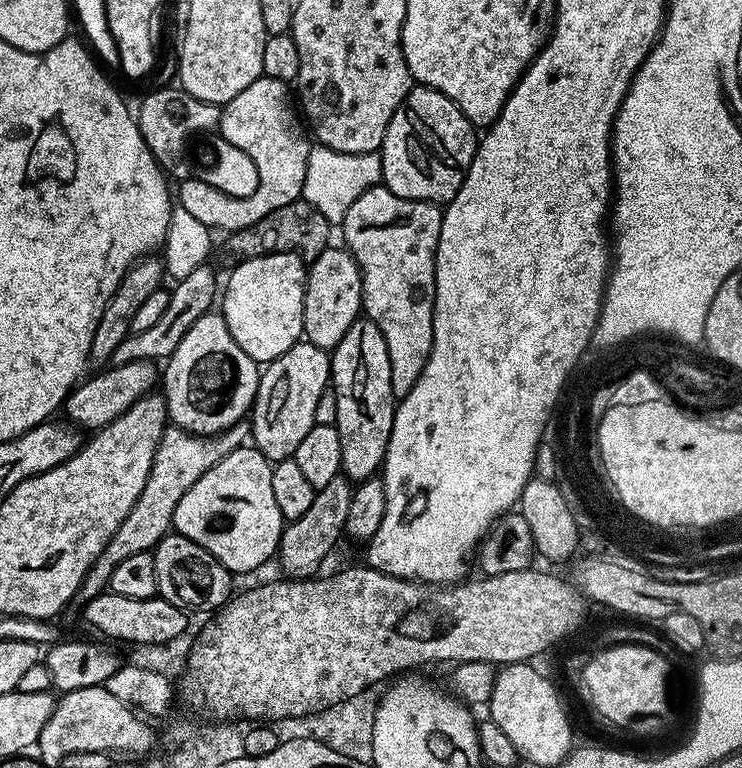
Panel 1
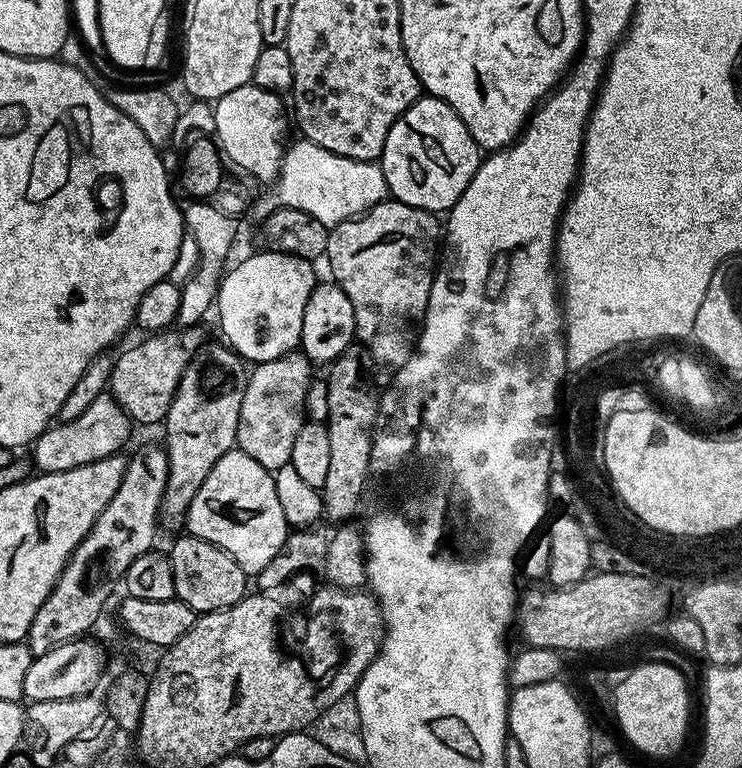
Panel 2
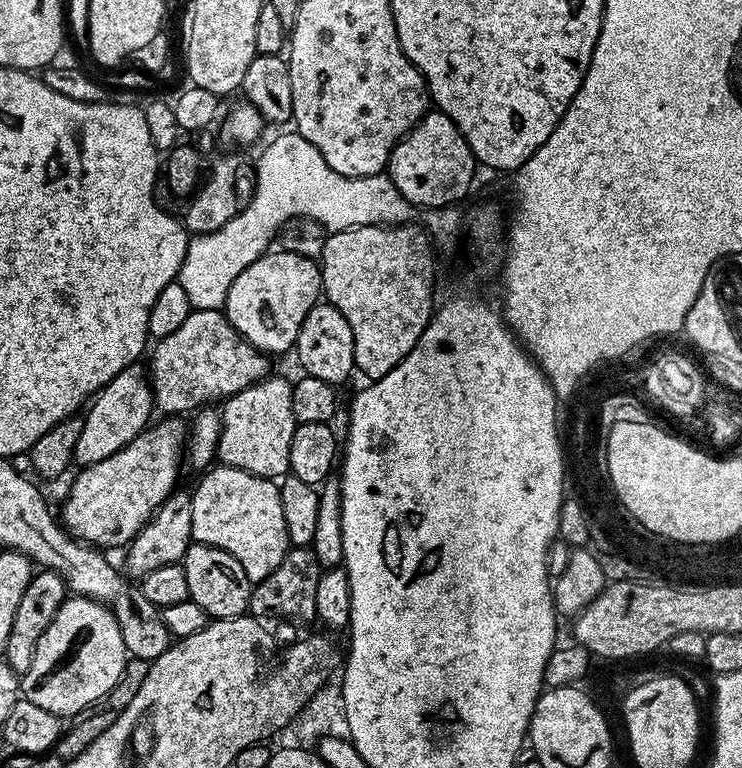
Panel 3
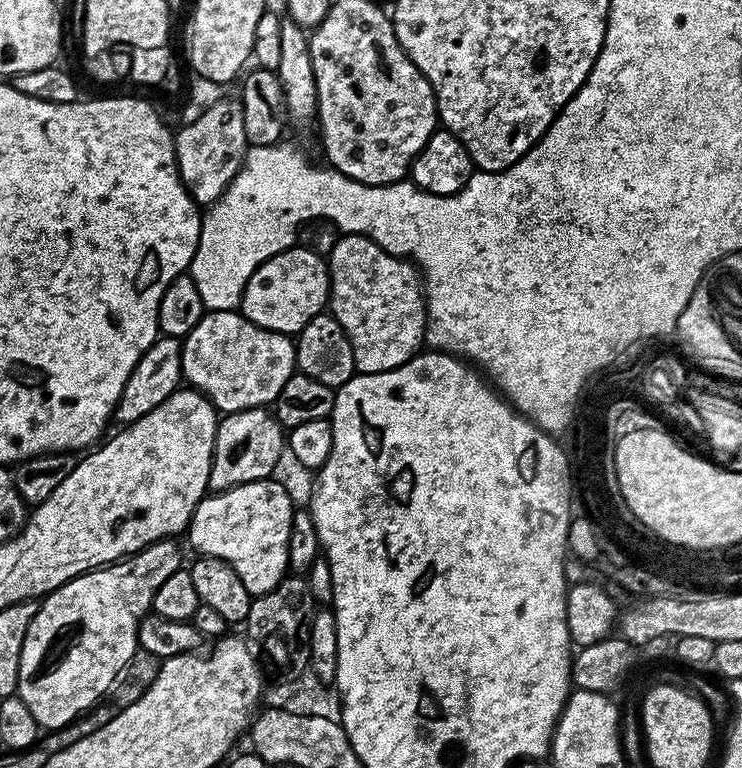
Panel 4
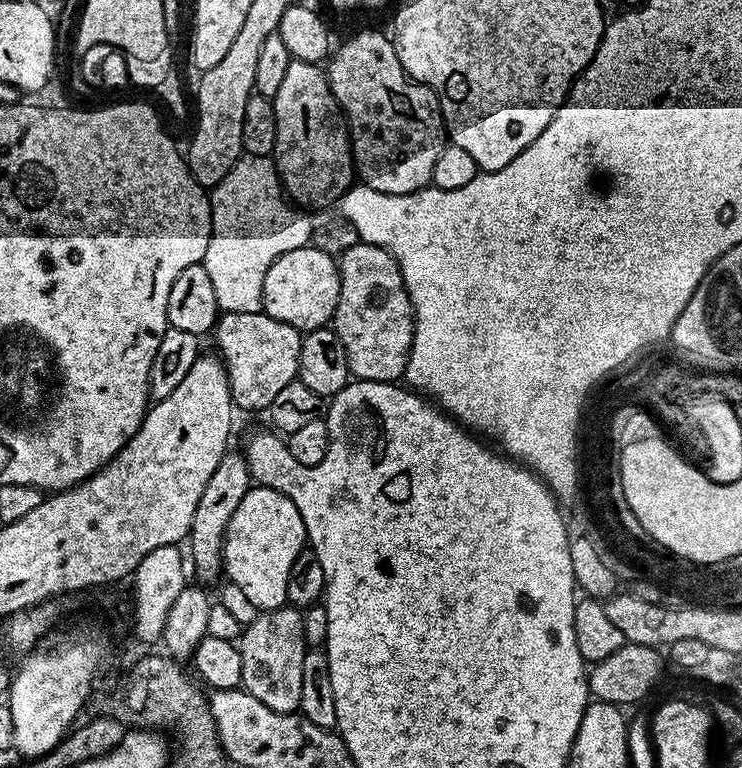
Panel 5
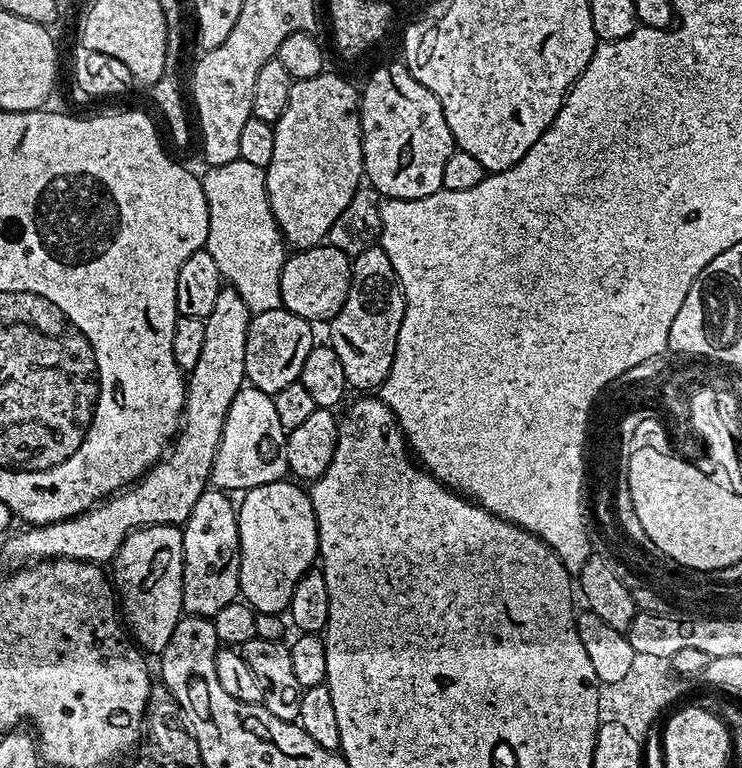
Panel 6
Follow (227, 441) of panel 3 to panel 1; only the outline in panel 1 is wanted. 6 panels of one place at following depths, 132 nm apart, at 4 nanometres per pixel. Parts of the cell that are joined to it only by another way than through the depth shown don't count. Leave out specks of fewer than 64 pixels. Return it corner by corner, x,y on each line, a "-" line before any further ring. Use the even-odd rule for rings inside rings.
306,339
290,346
286,354
269,362
261,371
256,401
250,413
250,440
269,462
295,457
302,438
306,438
317,423
314,409
318,407
318,398
329,391
331,378
329,353

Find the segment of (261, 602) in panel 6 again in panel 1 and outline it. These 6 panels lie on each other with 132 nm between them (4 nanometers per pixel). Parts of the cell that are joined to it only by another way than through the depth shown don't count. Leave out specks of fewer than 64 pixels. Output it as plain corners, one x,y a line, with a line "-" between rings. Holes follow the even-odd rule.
245,446
234,450
234,454
226,454
226,458
222,458
222,462
218,462
218,466
214,466
210,470
206,470
206,474
202,474
202,478
198,478
198,482
194,482
194,486
190,486
190,490
186,490
186,494
182,494
182,502
178,502
178,510
174,510
174,518
172,519
172,528
177,533
186,538
190,538
190,542
198,542
198,546
202,546
210,554
214,554
214,558
218,558
218,562
222,562
222,566
226,566
229,572
239,574
239,572
252,572
255,568
260,568
268,559
277,555
280,547
280,535
284,532
285,518
278,510
278,502
274,499
274,486
270,482
272,477
272,464
262,455
254,446

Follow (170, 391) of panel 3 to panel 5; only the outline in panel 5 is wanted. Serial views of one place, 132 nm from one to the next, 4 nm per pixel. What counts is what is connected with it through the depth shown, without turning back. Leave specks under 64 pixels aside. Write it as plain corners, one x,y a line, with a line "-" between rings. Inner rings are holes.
264,311
254,314
223,313
217,319
214,327
216,334
216,348
224,368
228,372
228,381
232,391
232,402
237,409
245,408
248,412
267,410
270,402
274,402
274,394
280,393
290,381
297,379
298,358
300,357
300,341
302,333
300,329
282,322
278,318
270,318

